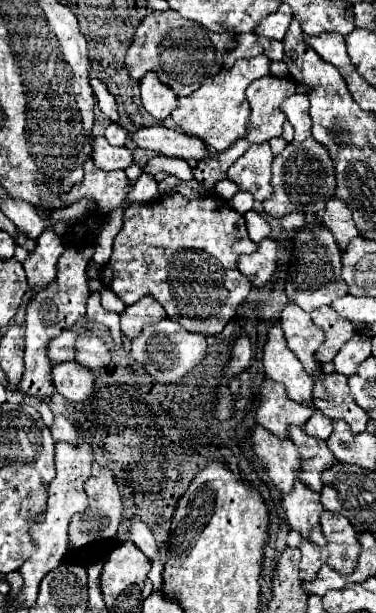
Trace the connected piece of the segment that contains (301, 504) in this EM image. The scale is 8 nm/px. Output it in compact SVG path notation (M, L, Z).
M295 482L291 494L283 496L283 508L287 510L287 522L291 530L299 532L305 540L325 546L327 538L321 532L319 518L325 512L321 506L321 494L309 490L303 482Z

